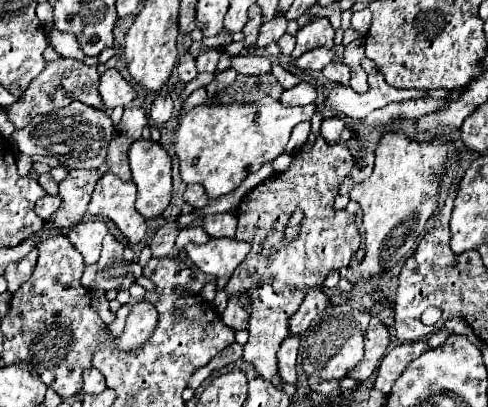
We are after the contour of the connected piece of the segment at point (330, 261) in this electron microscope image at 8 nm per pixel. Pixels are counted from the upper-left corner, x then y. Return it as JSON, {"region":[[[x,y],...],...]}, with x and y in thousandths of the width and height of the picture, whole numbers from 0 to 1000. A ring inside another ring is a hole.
{"region":[[[650,337],[645,356],[609,381],[584,425],[559,430],[531,450],[518,469],[510,469],[506,494],[494,494],[486,514],[490,553],[482,587],[510,592],[514,617],[473,676],[465,725],[510,715],[518,759],[506,808],[510,838],[498,853],[498,887],[514,892],[539,931],[555,936],[576,961],[568,857],[592,818],[592,779],[613,759],[625,710],[662,700],[674,666],[711,656],[740,602],[727,528],[682,514],[691,464],[719,415],[723,381],[707,351],[670,351],[662,337]],[[609,514],[621,518],[617,572],[605,592],[580,597],[580,558]]]}

